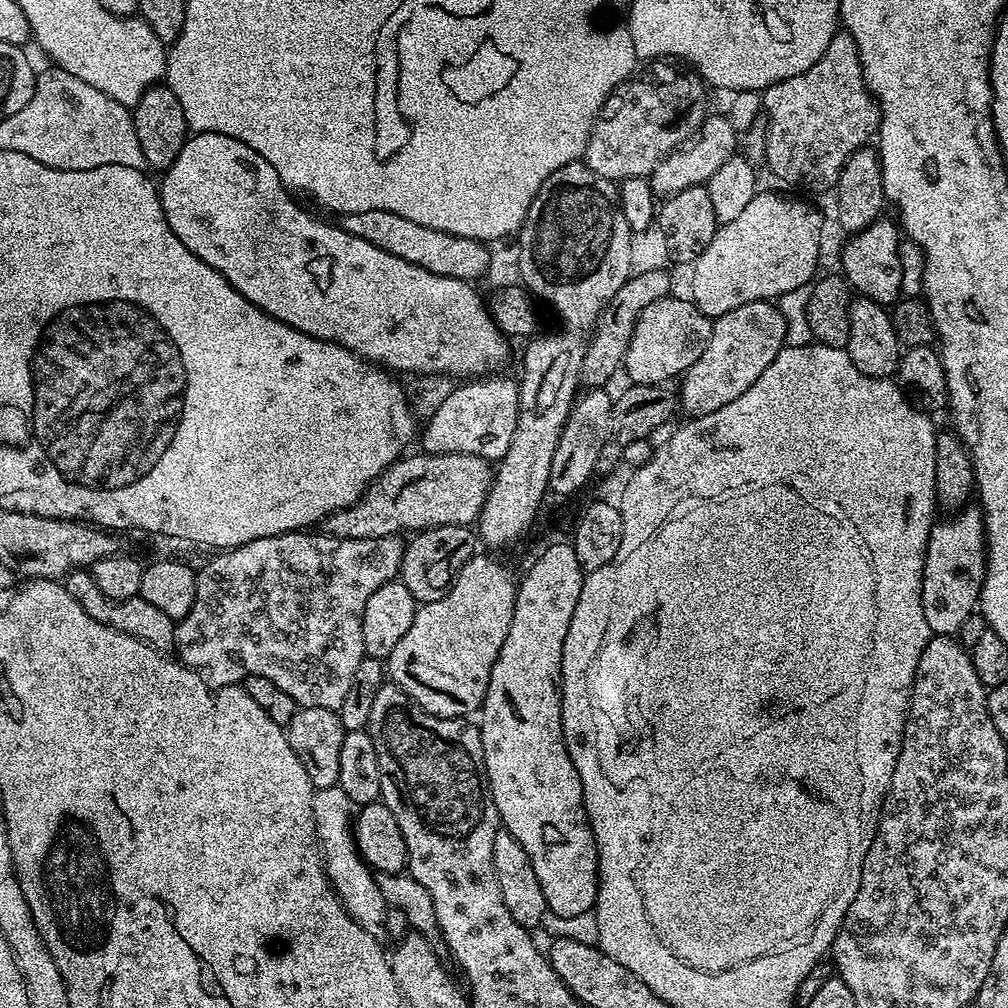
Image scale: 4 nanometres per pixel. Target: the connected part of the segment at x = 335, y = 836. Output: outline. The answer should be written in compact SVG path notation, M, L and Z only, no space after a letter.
M339 784L315 789L312 794L312 813L316 842L320 845L320 858L324 861L324 873L336 891L336 897L350 918L354 918L354 922L366 930L366 934L381 942L387 941L389 934L384 929L384 923L390 906L378 890L373 869L360 856L354 831L354 806L350 798L346 798L346 790L342 790Z

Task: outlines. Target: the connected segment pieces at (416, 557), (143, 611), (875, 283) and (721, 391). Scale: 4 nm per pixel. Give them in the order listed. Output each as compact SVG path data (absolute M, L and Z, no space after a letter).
M447 524L437 528L426 528L417 532L404 545L404 557L400 563L400 583L414 594L420 604L438 602L445 596L456 580L457 574L466 566L471 556L477 555L478 536L471 527L463 524Z
M88 570L70 572L64 576L62 583L70 598L74 598L74 602L78 602L78 606L82 606L82 610L86 610L90 618L94 618L94 622L102 622L122 634L130 634L142 643L149 644L155 652L168 654L175 649L177 621L172 620L170 614L163 610L157 610L151 602L146 602L146 598L140 595L125 600L106 598L106 594L102 594L98 582L94 582L92 573Z
M881 218L861 232L849 235L841 254L842 275L849 285L859 295L885 306L895 305L904 288L904 260L900 257L902 232L893 224L887 218Z
M772 300L746 302L713 319L710 342L706 342L702 358L679 381L679 407L692 416L700 416L726 406L726 402L734 402L734 398L739 398L762 378L766 366L786 347L786 330L786 318Z

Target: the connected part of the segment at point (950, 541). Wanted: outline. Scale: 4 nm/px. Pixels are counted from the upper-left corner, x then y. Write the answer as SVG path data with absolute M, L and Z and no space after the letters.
M965 506L949 516L949 520L933 523L922 570L922 614L926 614L926 623L938 636L959 633L963 623L977 611L986 567L984 513L979 507Z

